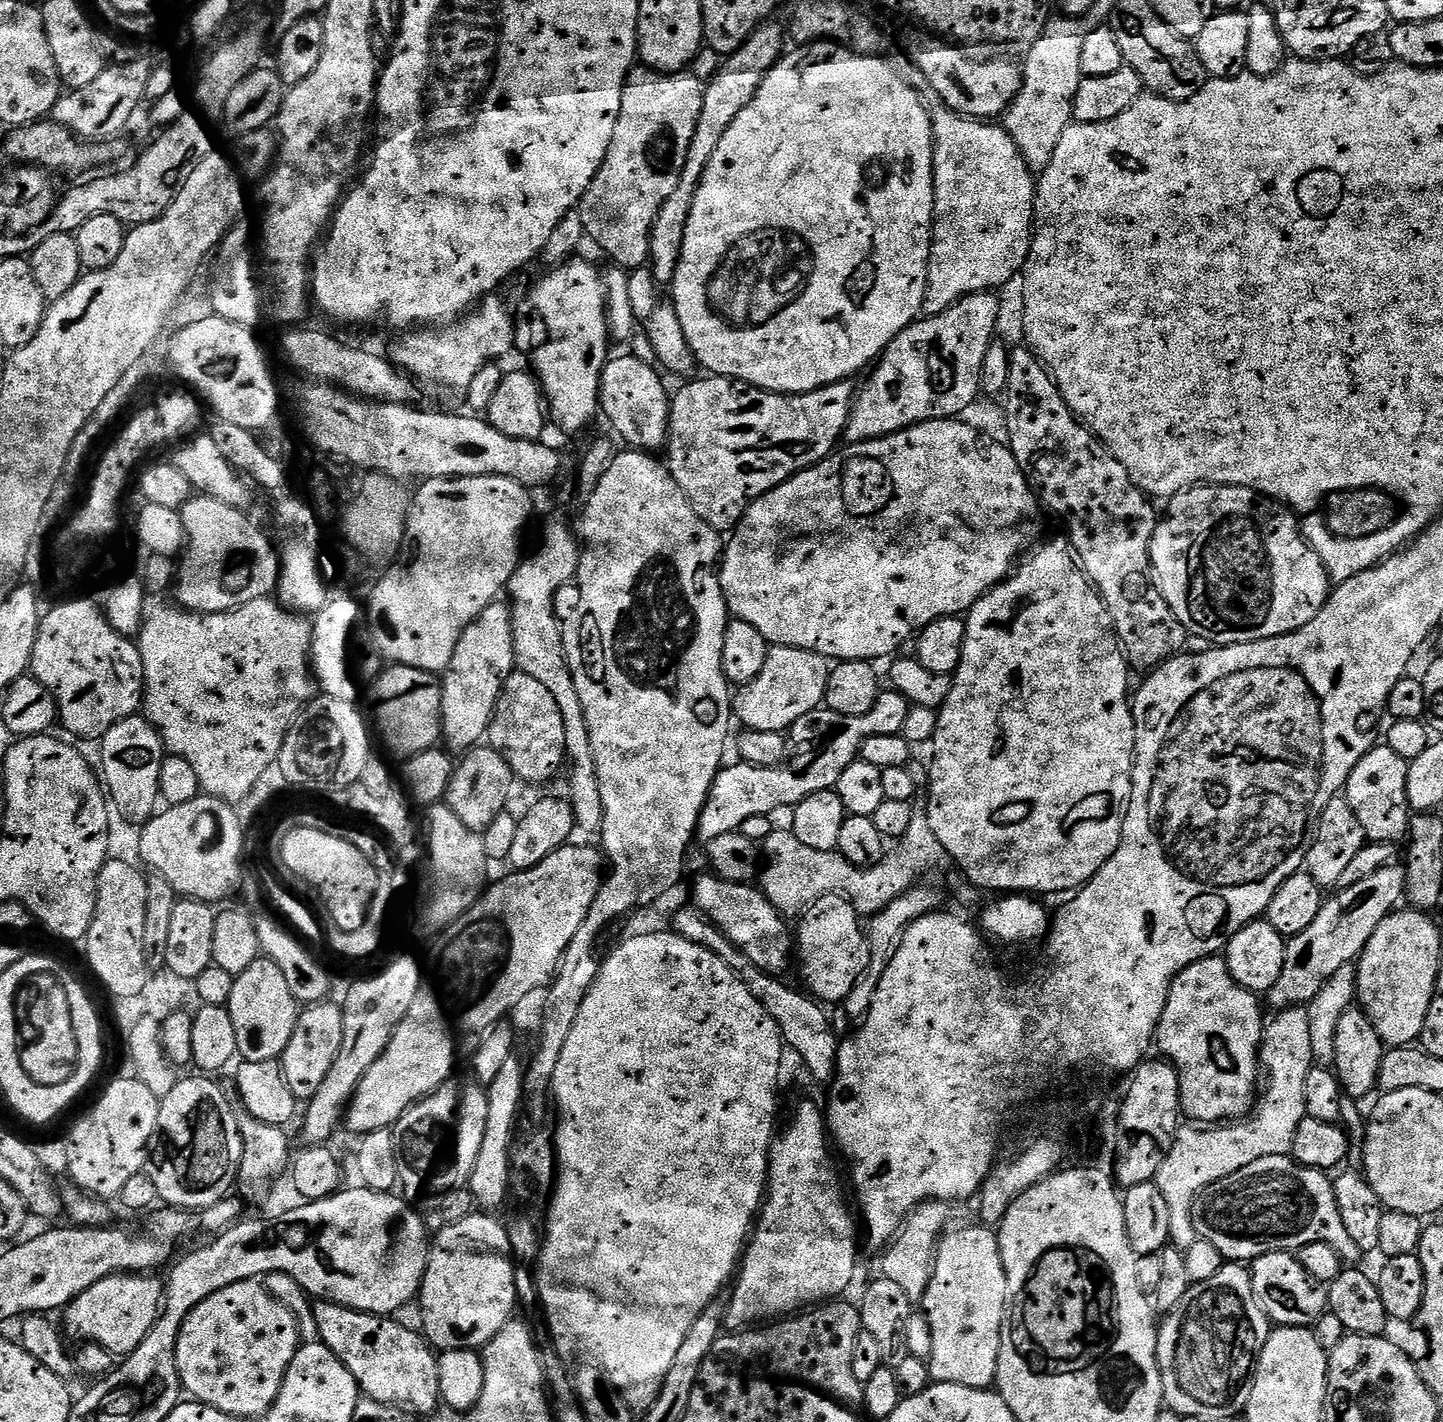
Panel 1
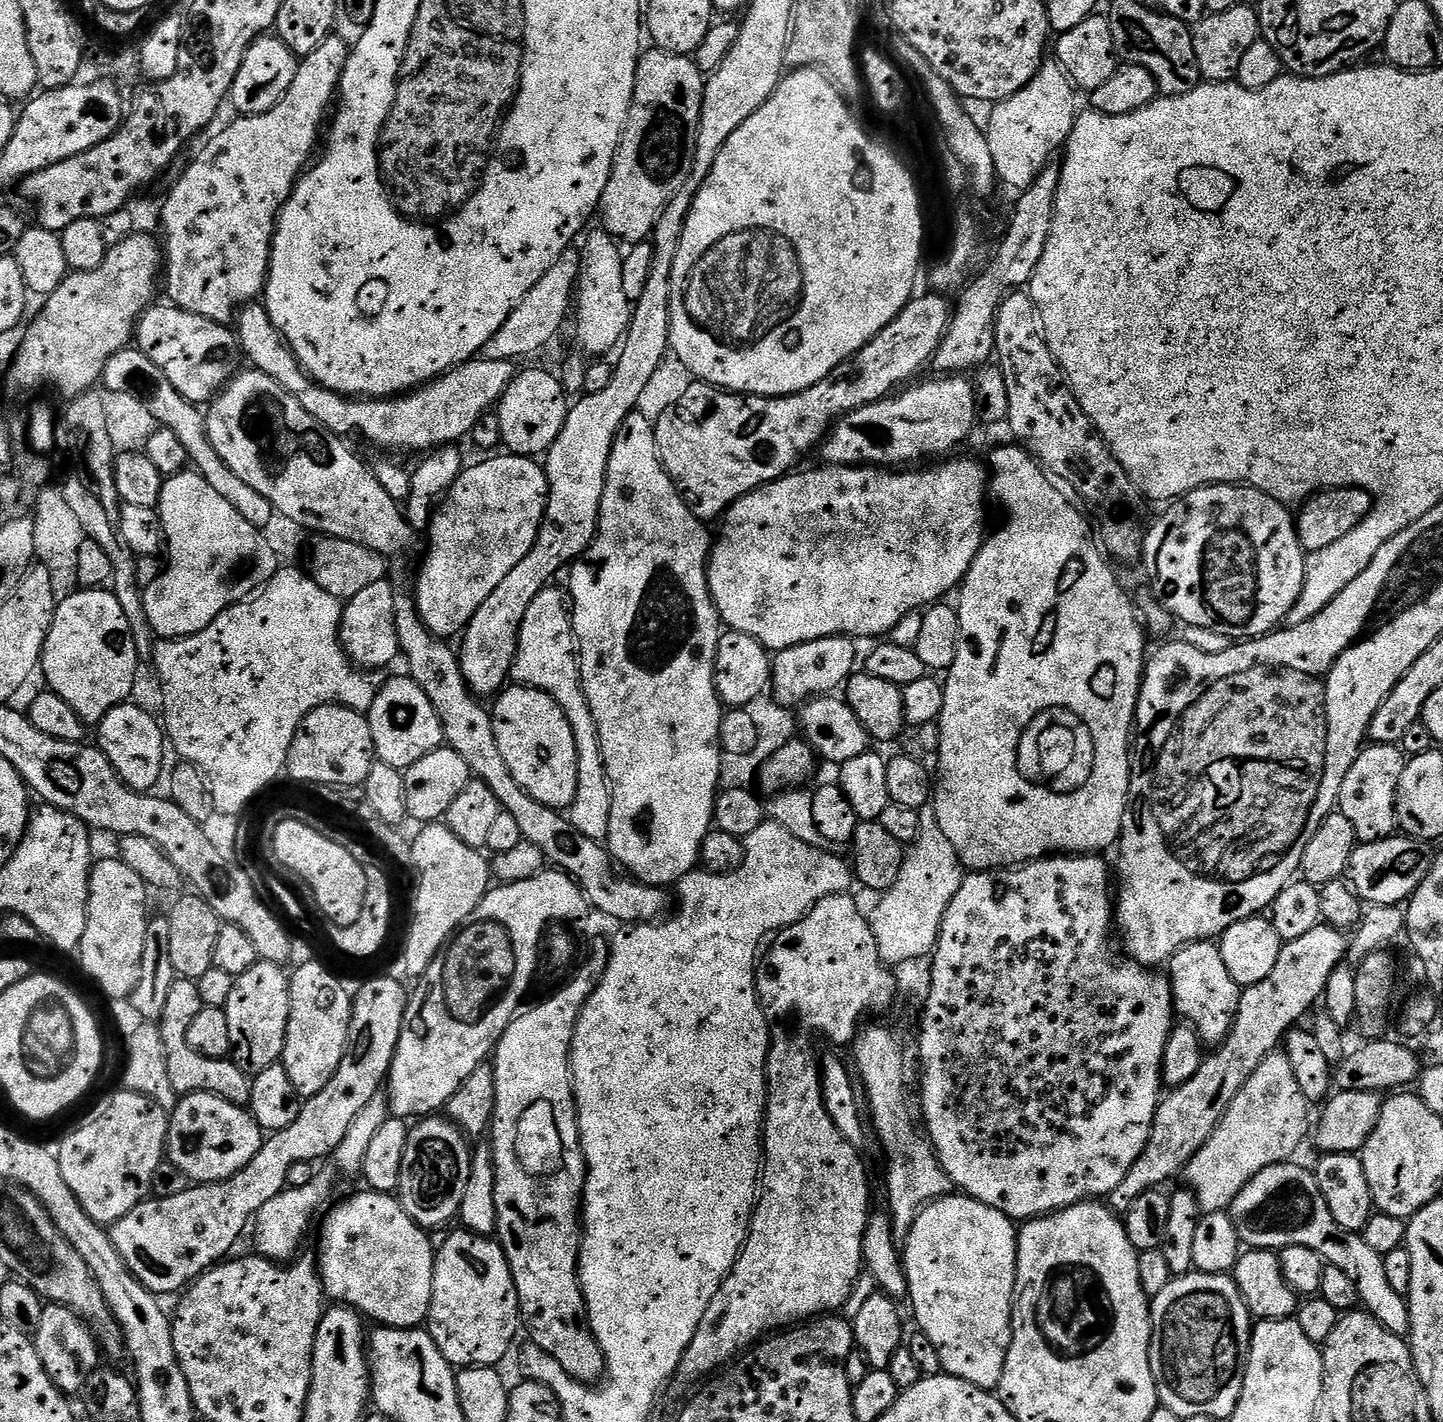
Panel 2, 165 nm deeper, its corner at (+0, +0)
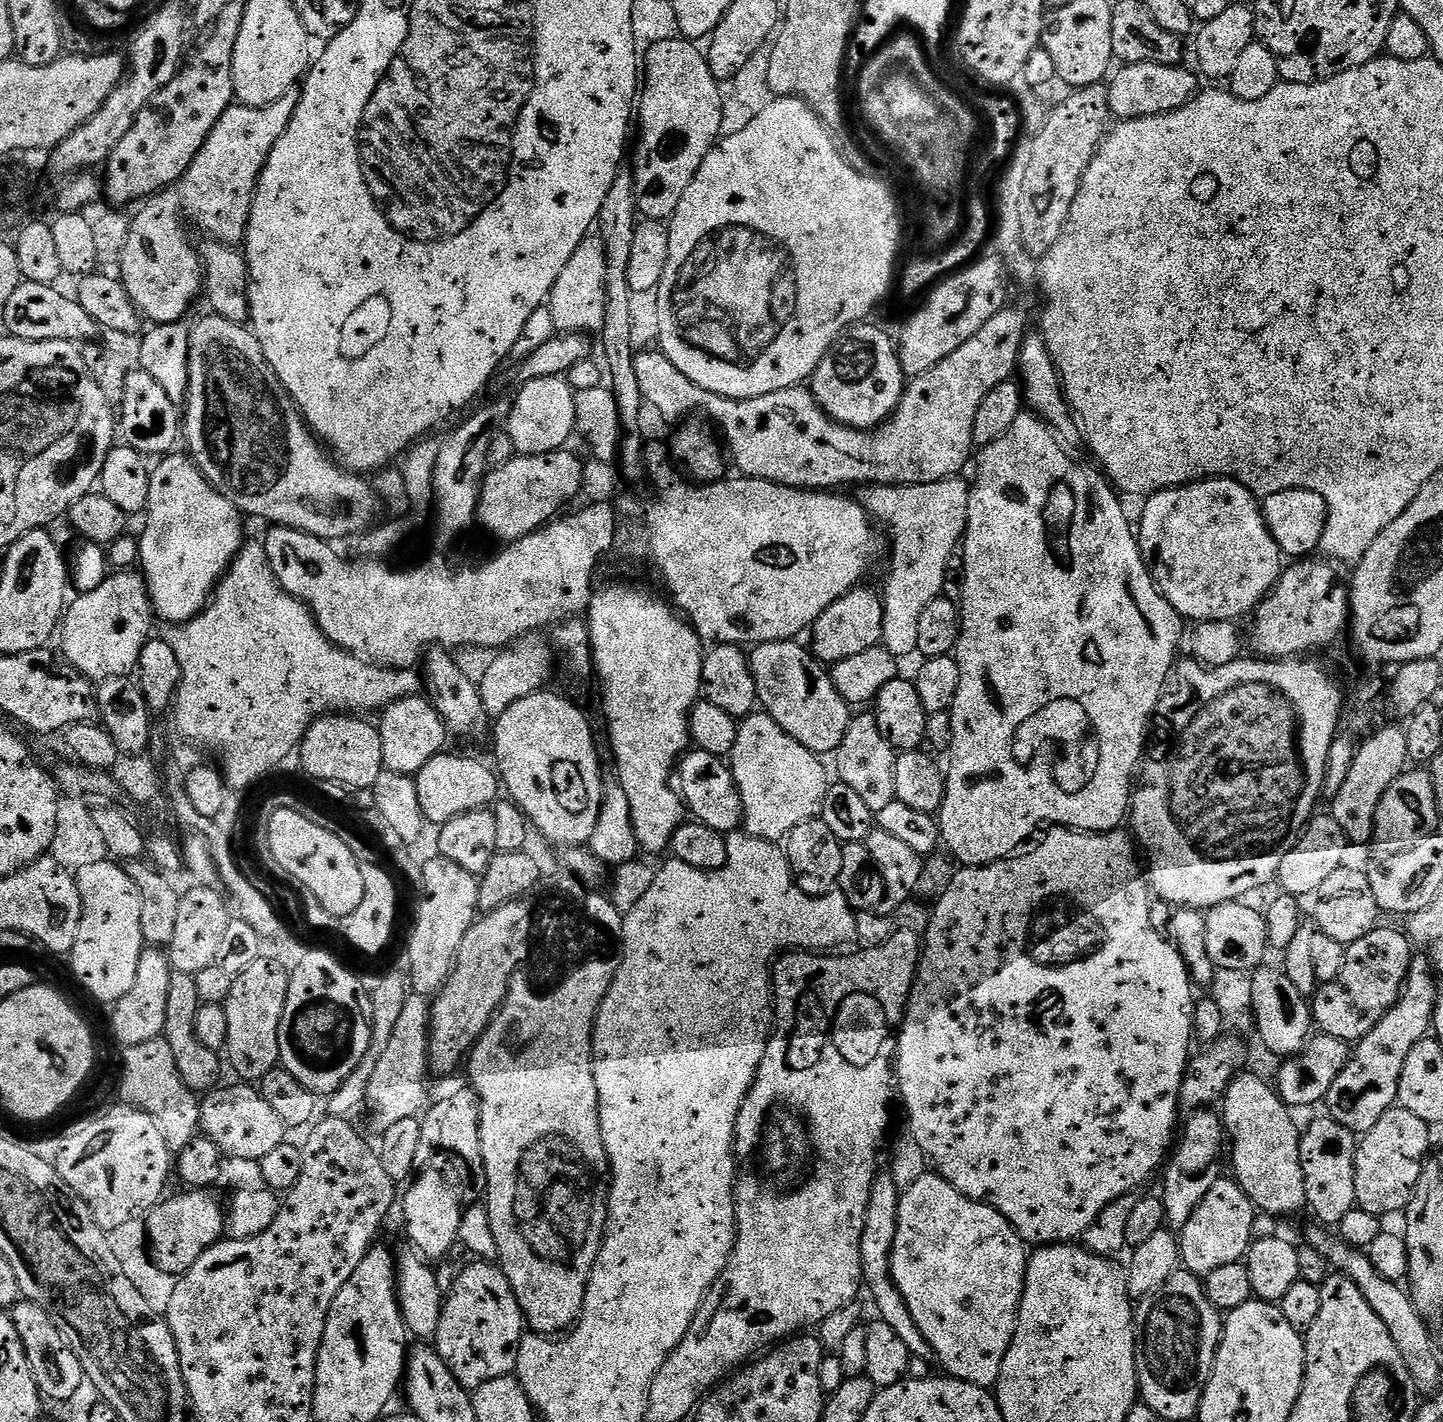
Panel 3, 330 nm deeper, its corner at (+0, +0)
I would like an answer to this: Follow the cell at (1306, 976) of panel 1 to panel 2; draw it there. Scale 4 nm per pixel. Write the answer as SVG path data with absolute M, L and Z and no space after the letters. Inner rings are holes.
M1321 922L1314 930L1302 934L1302 938L1294 938L1281 947L1278 962L1274 966L1274 970L1270 970L1270 978L1262 978L1262 982L1241 991L1240 1005L1227 1038L1213 1051L1216 1052L1213 1056L1208 1054L1203 1057L1201 1068L1188 1082L1173 1087L1168 1092L1169 1096L1167 1093L1161 1099L1160 1105L1156 1107L1150 1138L1146 1142L1142 1154L1138 1154L1138 1162L1134 1162L1134 1166L1130 1166L1126 1178L1122 1178L1122 1182L1118 1182L1118 1186L1112 1191L1110 1207L1113 1212L1128 1213L1140 1195L1146 1194L1152 1189L1163 1189L1165 1187L1163 1184L1167 1180L1172 1180L1175 1176L1179 1177L1183 1173L1190 1158L1194 1158L1194 1154L1198 1154L1198 1150L1202 1150L1202 1146L1210 1138L1210 1134L1214 1134L1218 1122L1226 1114L1230 1102L1234 1102L1238 1090L1242 1090L1242 1086L1246 1086L1250 1074L1254 1074L1254 1070L1258 1070L1258 1066L1262 1066L1262 1058L1277 1051L1281 1047L1284 1037L1303 1021L1300 1019L1315 1004L1317 1007L1321 1003L1330 974L1338 965L1345 963L1349 943L1349 937L1341 929Z

